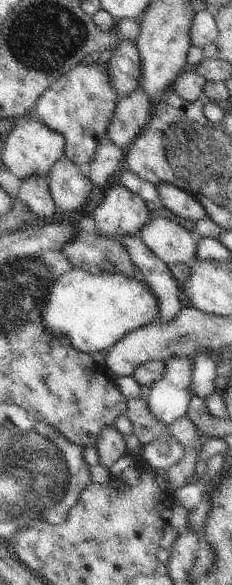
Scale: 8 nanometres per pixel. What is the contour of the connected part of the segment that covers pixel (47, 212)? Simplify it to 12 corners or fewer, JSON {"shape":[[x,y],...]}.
{"shape":[[26,177],[18,197],[35,220],[51,219],[59,209],[47,178]]}

